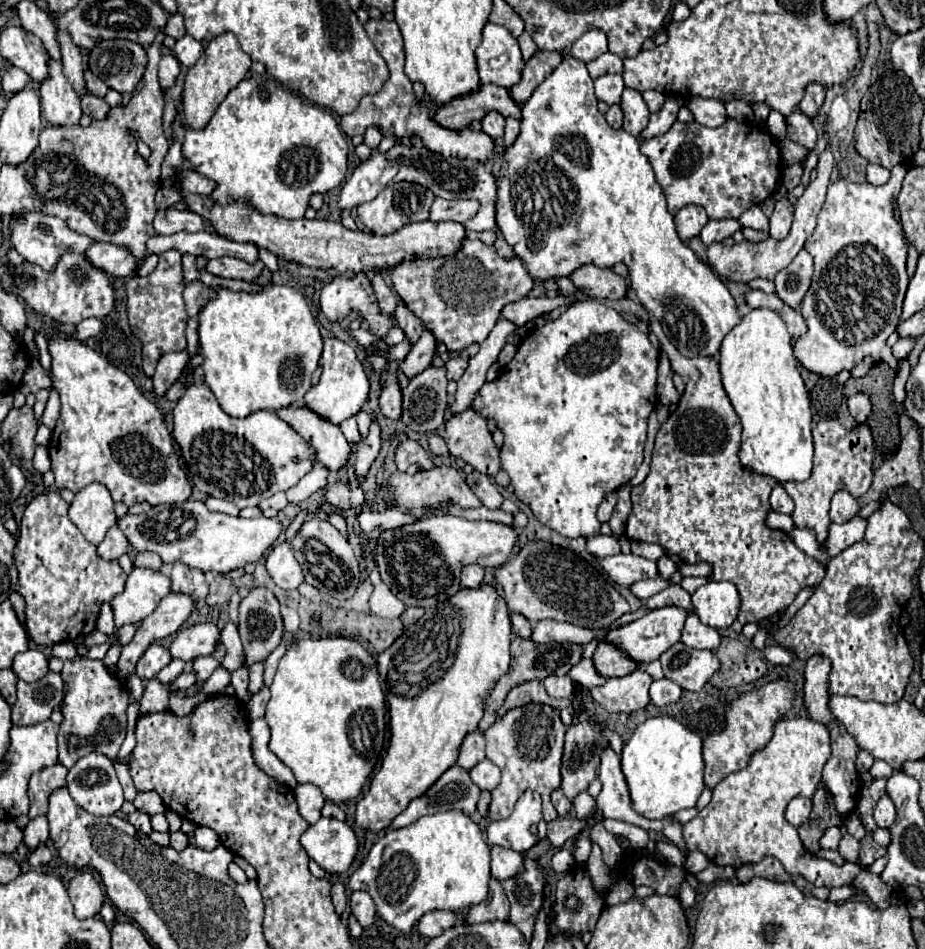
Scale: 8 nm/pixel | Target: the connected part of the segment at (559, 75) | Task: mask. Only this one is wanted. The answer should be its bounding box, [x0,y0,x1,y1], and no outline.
[495,58,741,358]

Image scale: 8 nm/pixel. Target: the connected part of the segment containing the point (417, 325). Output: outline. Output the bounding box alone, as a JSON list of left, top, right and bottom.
[395,300,423,344]

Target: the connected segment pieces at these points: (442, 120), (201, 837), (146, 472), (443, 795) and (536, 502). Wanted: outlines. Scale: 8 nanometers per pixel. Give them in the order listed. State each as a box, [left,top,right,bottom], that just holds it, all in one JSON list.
[[435,84,519,130],[193,826,219,852],[49,336,193,506],[391,764,479,828],[471,300,659,538]]

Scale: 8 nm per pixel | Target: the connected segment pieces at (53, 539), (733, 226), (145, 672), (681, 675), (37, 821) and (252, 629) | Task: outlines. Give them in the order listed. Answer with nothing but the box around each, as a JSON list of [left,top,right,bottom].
[[13,492,127,646],[699,220,741,244],[135,644,171,680],[661,642,719,690],[23,816,49,850],[239,588,283,666]]

